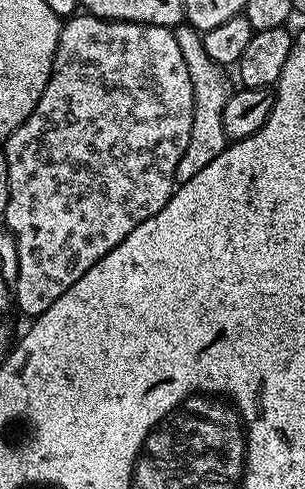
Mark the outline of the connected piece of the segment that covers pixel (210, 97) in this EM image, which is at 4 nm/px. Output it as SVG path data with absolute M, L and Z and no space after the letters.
M182 25L172 28L175 41L179 41L179 50L183 52L183 61L187 61L187 73L191 73L191 89L193 90L193 120L191 121L191 138L187 141L187 149L183 149L183 157L179 157L179 165L175 165L175 180L178 184L191 181L219 153L223 153L227 146L227 140L223 133L223 109L227 101L233 96L235 83L229 80L229 75L224 66L211 61L207 57L207 49L203 49L201 40L202 32L195 28Z

